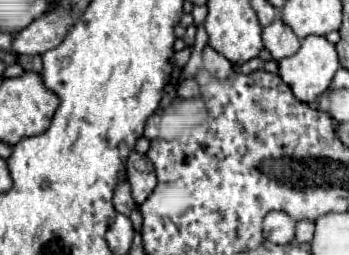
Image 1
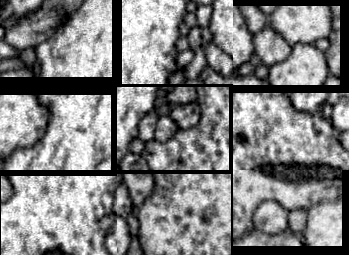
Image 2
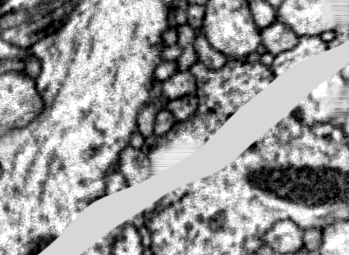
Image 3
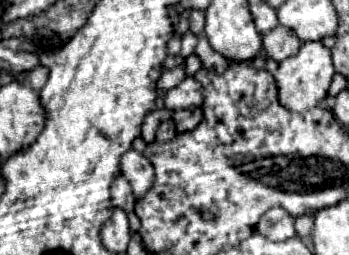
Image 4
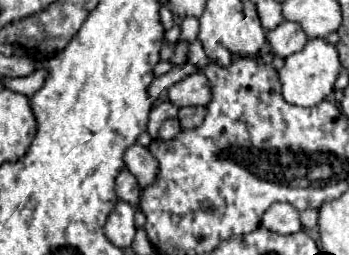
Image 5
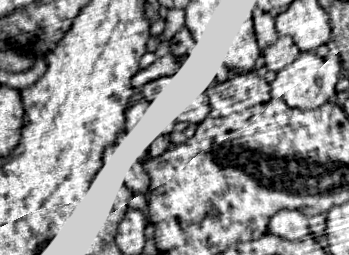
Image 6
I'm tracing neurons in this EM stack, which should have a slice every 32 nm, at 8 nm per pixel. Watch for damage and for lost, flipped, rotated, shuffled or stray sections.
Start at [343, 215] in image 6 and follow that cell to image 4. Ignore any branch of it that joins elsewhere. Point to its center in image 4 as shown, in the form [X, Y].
[342, 236]

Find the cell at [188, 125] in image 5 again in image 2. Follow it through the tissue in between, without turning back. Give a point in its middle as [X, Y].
[187, 115]

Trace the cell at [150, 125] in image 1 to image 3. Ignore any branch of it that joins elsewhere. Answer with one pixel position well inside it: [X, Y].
[146, 118]

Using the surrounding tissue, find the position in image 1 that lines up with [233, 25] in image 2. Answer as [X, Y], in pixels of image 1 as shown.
[242, 19]

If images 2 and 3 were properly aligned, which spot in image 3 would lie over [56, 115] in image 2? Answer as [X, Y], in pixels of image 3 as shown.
[55, 96]

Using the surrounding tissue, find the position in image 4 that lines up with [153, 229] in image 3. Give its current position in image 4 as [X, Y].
[143, 215]

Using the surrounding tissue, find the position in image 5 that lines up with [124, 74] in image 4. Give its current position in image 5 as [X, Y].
[118, 79]

